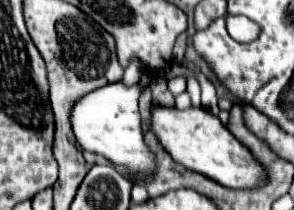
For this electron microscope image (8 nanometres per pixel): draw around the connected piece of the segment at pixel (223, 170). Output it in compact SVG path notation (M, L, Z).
M151 104L151 132L157 136L161 146L169 152L169 156L193 170L199 172L227 188L255 188L263 184L265 172L261 164L249 154L249 150L237 142L237 138L221 124L217 116L213 116L203 106L179 110L179 108L167 108L161 104Z

